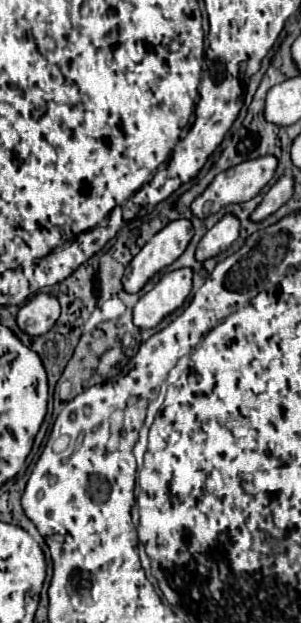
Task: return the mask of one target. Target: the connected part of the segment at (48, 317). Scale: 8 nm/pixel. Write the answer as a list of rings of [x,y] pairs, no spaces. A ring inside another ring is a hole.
[[[40,293],[40,295],[26,301],[20,307],[20,311],[16,315],[16,323],[28,335],[38,337],[38,335],[44,335],[44,333],[48,333],[52,329],[58,315],[60,315],[58,299],[52,297],[52,295]]]

